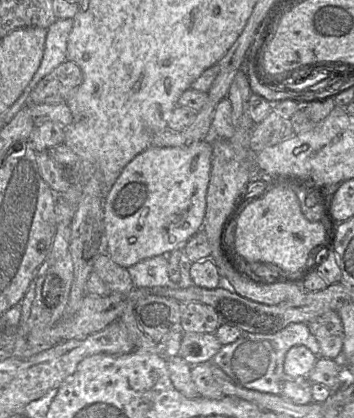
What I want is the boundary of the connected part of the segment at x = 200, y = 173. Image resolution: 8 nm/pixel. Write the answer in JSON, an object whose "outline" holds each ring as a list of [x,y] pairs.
{"outline":[[[210,139],[192,143],[184,147],[155,147],[149,146],[142,153],[137,155],[126,167],[122,170],[120,176],[109,191],[104,202],[104,226],[106,235],[106,253],[111,259],[126,269],[136,263],[154,257],[170,253],[177,247],[184,247],[186,242],[203,227],[203,221],[206,214],[207,205],[207,190],[210,181],[210,172],[212,167],[212,143]]]}

